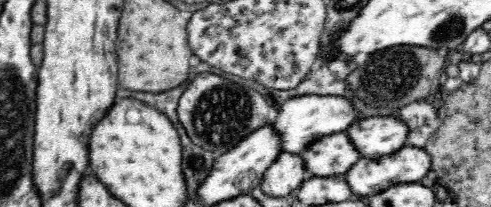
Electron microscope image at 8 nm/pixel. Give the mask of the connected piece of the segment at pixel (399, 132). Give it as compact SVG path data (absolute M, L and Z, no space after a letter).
M374 116L353 121L345 134L360 156L375 160L404 148L408 130L407 125L395 117Z

